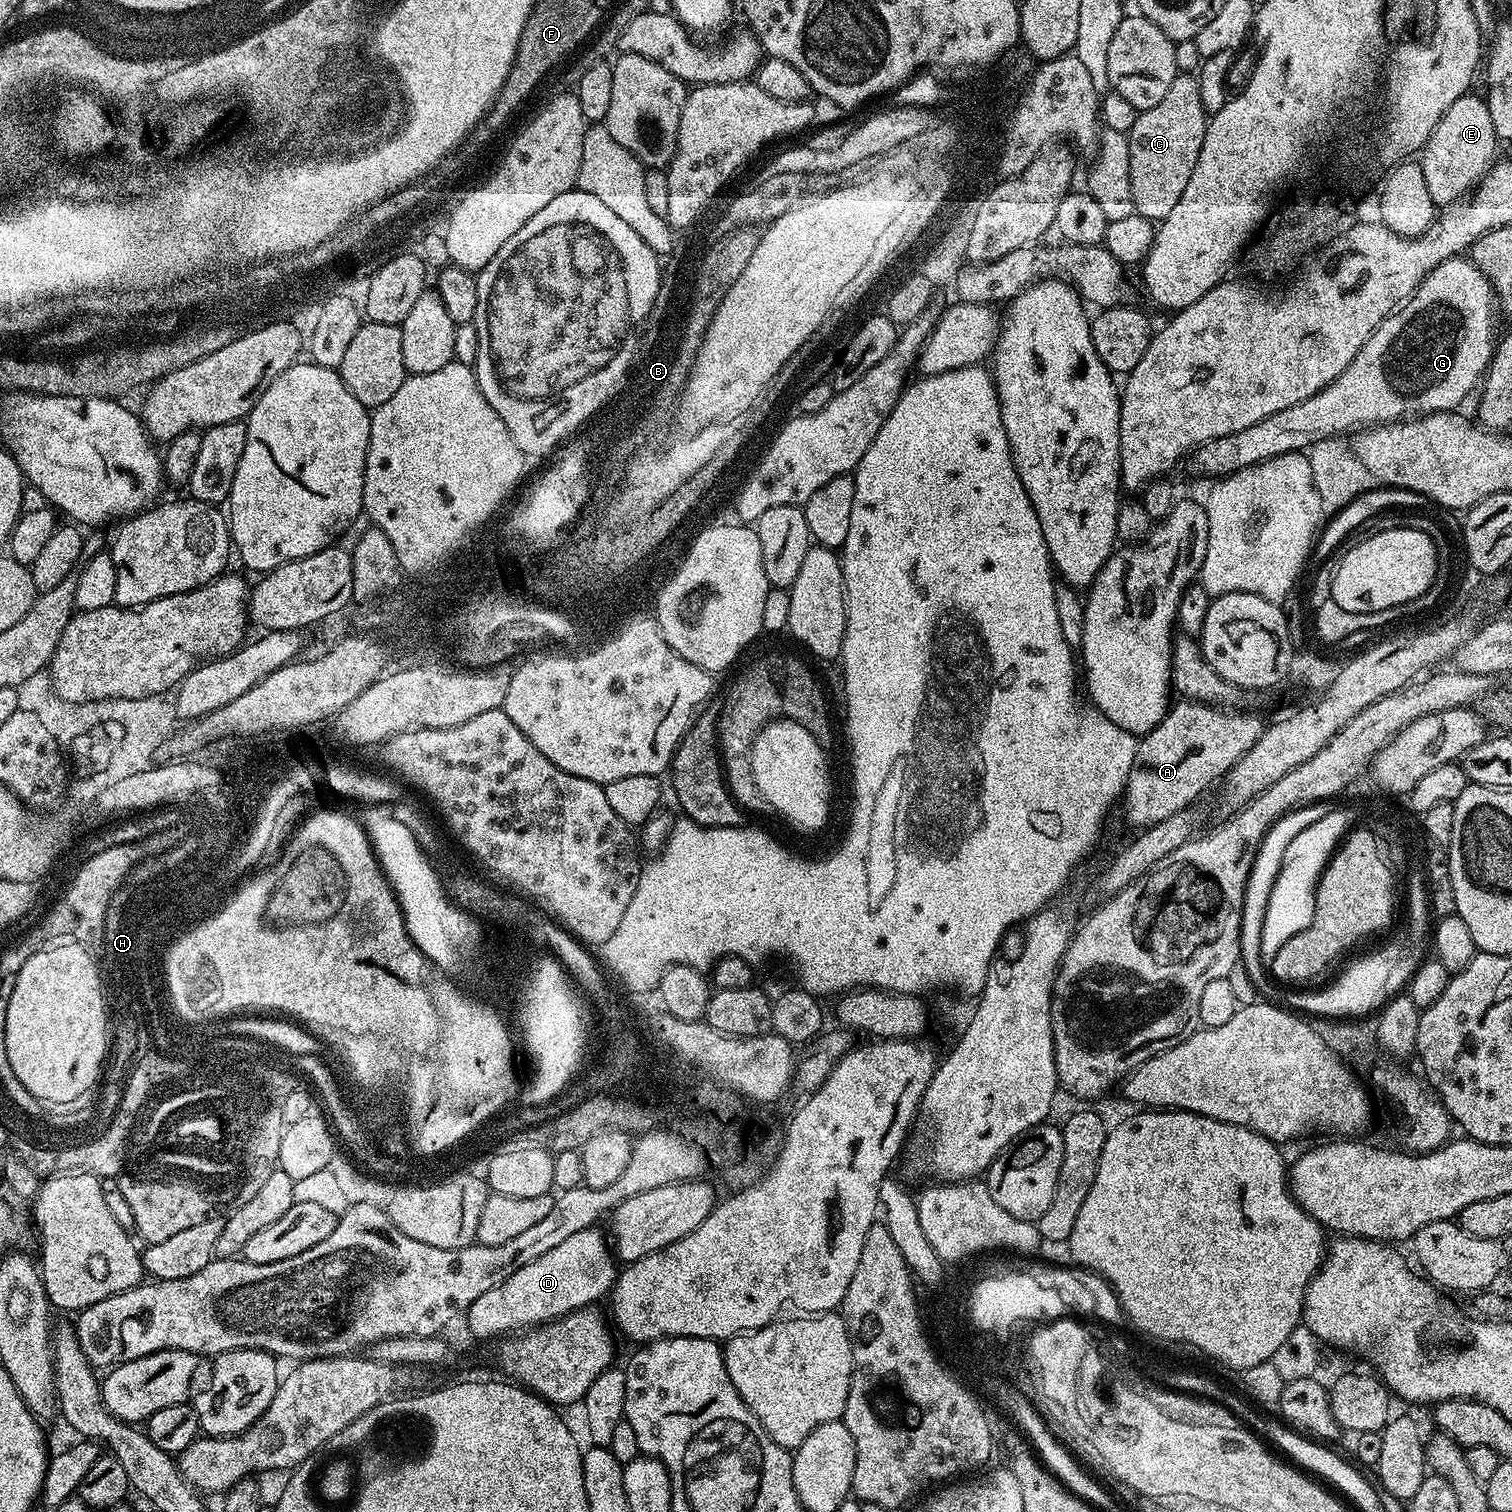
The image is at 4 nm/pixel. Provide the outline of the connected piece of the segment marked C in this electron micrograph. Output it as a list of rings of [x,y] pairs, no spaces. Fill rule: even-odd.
[[[1177,74],[1170,82],[1162,102],[1150,106],[1150,110],[1135,113],[1132,129],[1127,129],[1130,158],[1130,186],[1133,206],[1139,215],[1159,222],[1174,210],[1190,174],[1194,174],[1194,162],[1202,150],[1209,117],[1202,106],[1202,90],[1199,79],[1192,74]]]

